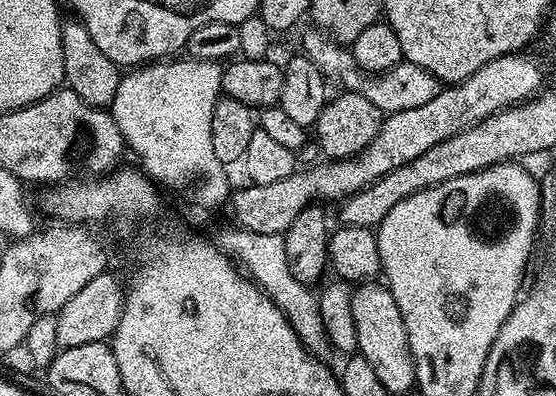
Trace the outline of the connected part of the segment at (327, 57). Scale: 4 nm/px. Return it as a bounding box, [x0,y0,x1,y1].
[301,33,439,115]

